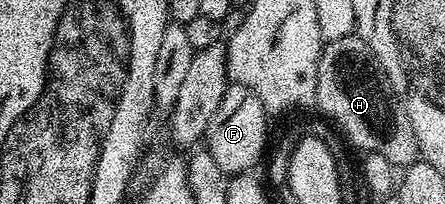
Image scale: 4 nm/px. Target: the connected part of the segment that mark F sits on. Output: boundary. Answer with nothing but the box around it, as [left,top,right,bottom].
[206,83,270,174]

